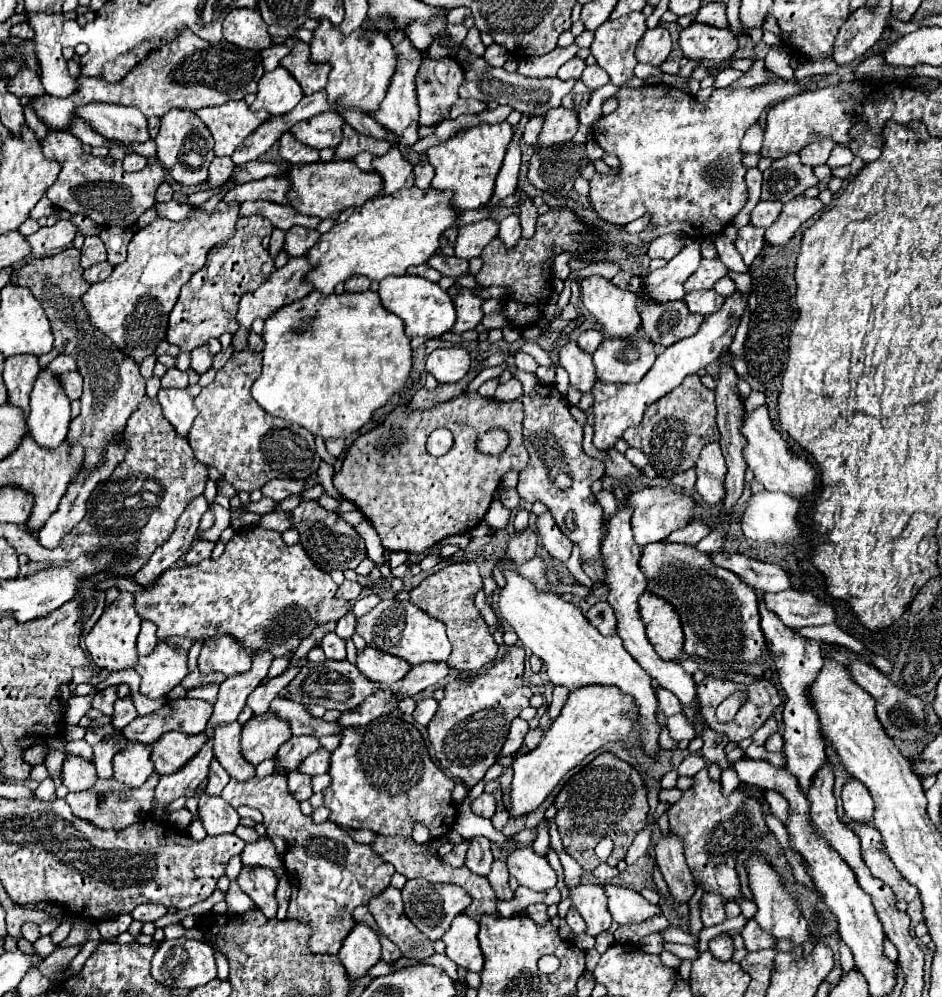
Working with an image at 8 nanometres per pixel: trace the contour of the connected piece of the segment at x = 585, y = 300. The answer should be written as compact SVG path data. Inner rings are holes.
M591 275L581 281L581 303L611 337L627 337L637 331L641 317L635 307L637 295L617 289L609 279Z

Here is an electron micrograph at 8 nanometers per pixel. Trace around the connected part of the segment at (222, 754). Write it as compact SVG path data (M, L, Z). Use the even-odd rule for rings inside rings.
M237 721L229 725L217 725L213 733L213 753L223 769L237 781L247 781L255 775L255 767L249 765L241 753L241 725Z

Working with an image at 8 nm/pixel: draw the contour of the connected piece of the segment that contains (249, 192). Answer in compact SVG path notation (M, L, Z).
M265 177L259 181L249 181L243 185L235 185L223 201L227 203L243 203L243 201L255 201L255 199L265 199L273 203L287 203L287 191L291 189L291 181L287 177Z

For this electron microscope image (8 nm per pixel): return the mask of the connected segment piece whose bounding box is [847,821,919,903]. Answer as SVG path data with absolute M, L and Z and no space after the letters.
M847 821L847 825L851 825L851 829L855 831L855 835L861 841L861 859L865 861L865 865L871 869L871 873L875 877L879 877L881 881L885 881L897 901L913 901L919 893L913 885L909 885L901 873L895 869L895 865L891 863L889 855L885 853L883 841L881 841L881 833L869 823L869 825L857 825L855 821Z

